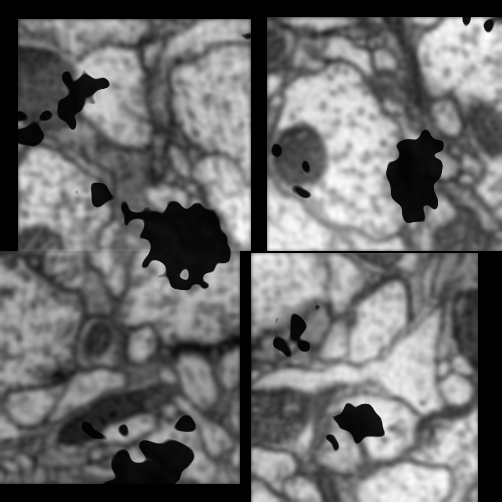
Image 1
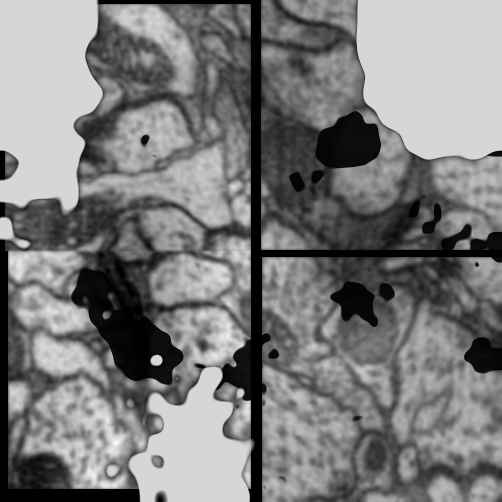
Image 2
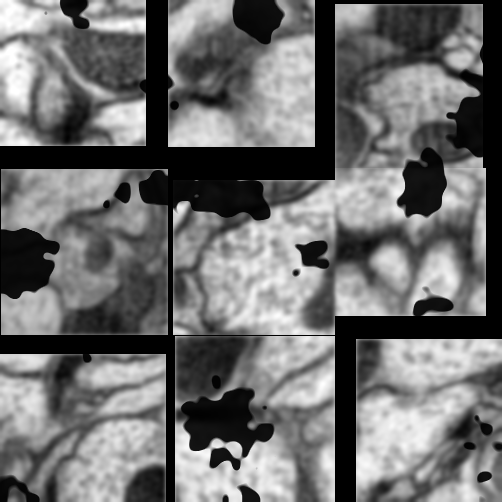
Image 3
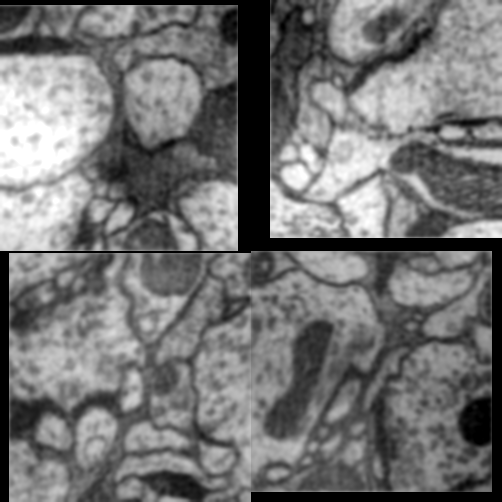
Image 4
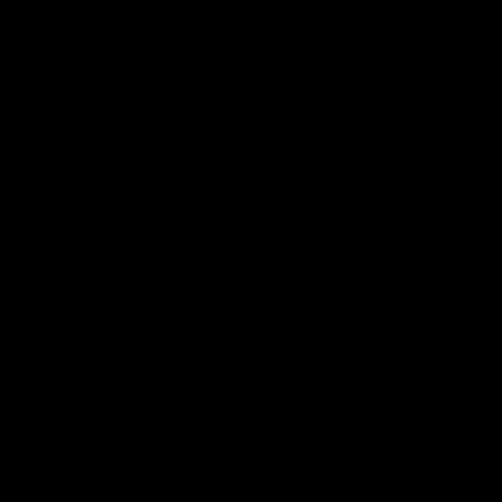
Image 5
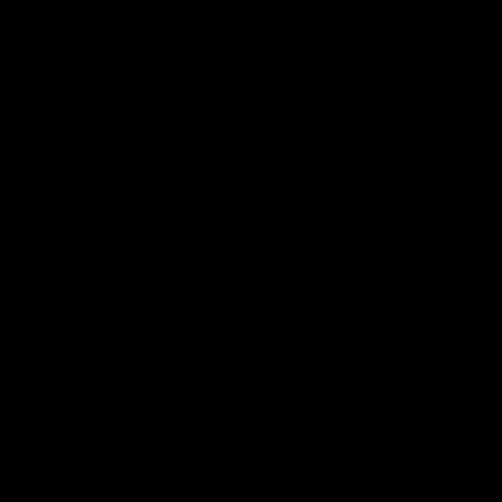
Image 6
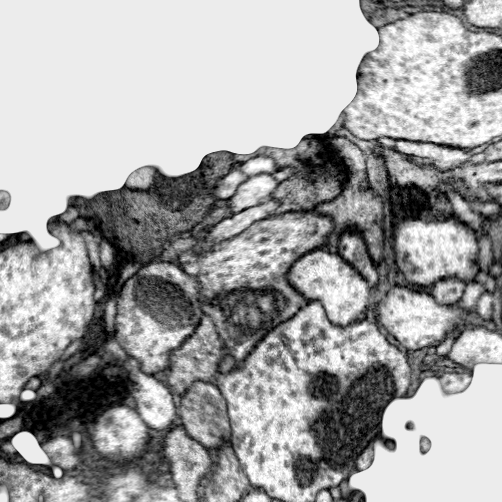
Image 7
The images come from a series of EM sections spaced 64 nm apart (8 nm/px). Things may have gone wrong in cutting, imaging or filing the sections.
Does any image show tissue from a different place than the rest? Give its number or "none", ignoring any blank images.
none

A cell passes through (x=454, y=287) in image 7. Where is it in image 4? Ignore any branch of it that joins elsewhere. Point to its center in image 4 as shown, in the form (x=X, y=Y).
(x=428, y=265)

